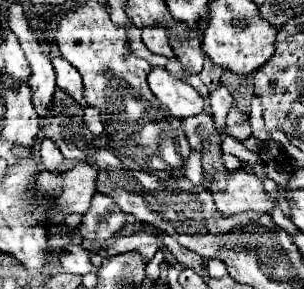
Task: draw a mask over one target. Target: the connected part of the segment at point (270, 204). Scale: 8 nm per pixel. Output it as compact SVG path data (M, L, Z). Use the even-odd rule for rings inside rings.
M244 169L228 175L228 185L224 191L218 191L210 181L204 181L204 185L214 193L216 207L224 215L236 215L240 211L272 213L278 205L278 199L270 197L264 191L262 181L254 173L246 173Z

